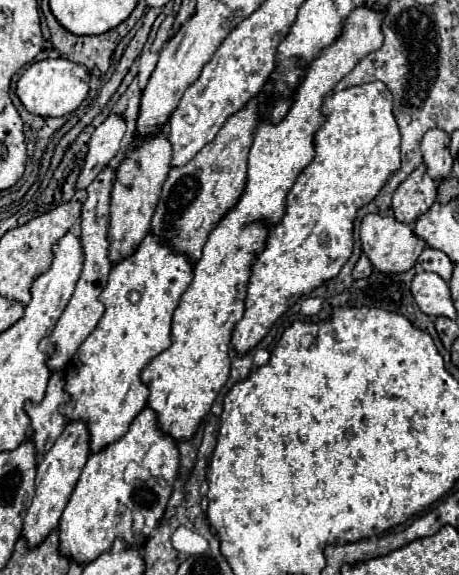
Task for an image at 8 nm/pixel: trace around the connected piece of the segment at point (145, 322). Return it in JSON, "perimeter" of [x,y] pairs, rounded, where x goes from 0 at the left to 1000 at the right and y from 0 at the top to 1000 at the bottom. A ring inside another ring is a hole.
{"perimeter":[[[329,405],[285,447],[246,461],[237,489],[216,513],[229,544],[142,638],[142,677],[155,697],[129,708],[150,732],[176,729],[190,736],[198,788],[264,763],[285,732],[320,704],[325,680],[307,659],[307,645],[373,600],[373,551],[416,489],[420,457],[407,457],[407,443],[373,443],[364,423],[351,423],[351,416]]]}

